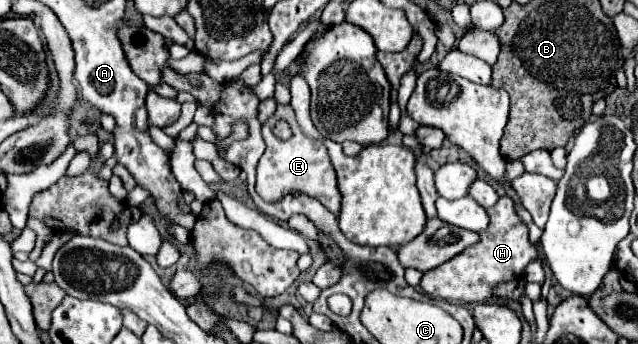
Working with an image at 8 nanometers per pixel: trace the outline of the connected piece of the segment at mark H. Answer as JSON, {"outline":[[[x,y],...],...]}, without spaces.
{"outline":[[[502,196],[496,206],[488,210],[490,226],[480,232],[480,242],[466,248],[462,254],[454,256],[446,264],[426,272],[420,280],[420,288],[430,298],[442,298],[448,302],[462,304],[478,304],[488,302],[492,298],[492,288],[498,282],[520,280],[524,276],[524,268],[528,262],[538,258],[536,246],[528,238],[528,228],[516,214],[514,202],[508,196]]]}

